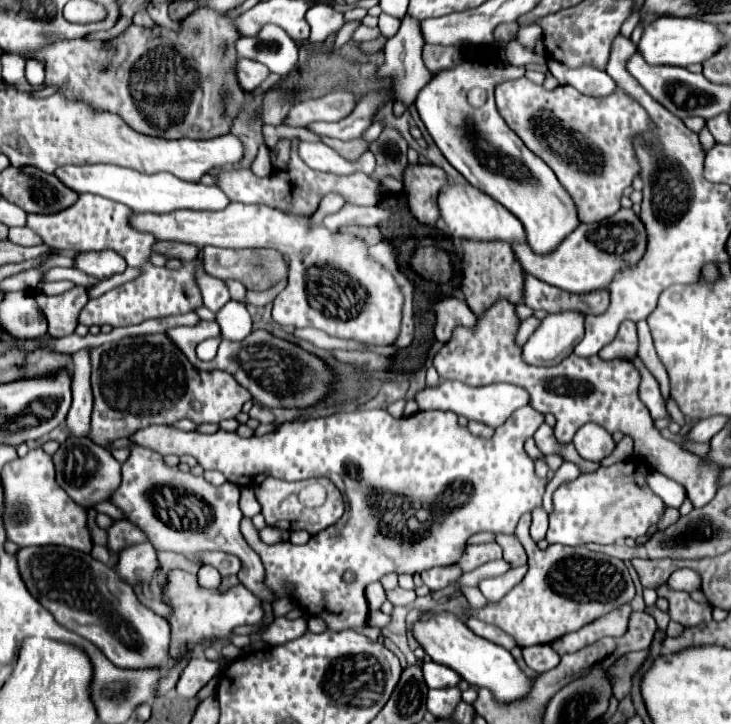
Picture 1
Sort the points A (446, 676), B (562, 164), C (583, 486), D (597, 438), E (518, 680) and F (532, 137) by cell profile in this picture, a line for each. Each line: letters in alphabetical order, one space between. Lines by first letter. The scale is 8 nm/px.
A
B F
C
D
E

